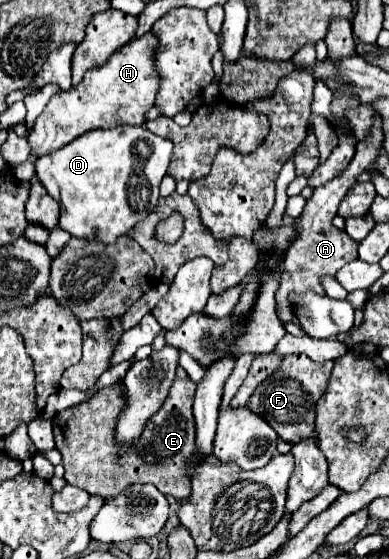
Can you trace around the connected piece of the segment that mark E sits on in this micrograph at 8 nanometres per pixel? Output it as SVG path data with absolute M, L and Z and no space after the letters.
M180 366L162 408L148 420L132 446L116 444L116 422L126 404L126 392L120 384L102 388L90 400L58 412L52 418L52 428L56 450L62 454L66 482L104 500L114 498L130 484L154 484L164 496L174 496L178 500L188 498L192 488L190 472L184 464L196 456L196 428L192 416L194 394L196 384Z

